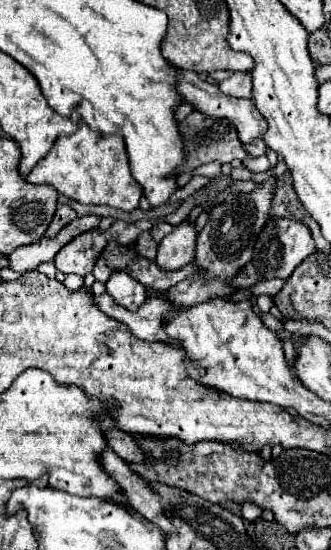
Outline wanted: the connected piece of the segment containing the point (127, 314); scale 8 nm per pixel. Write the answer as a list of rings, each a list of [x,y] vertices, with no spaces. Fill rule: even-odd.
[[[108,293],[94,295],[94,303],[106,313],[108,317],[124,323],[138,339],[142,341],[162,341],[170,343],[170,337],[164,333],[164,315],[170,311],[168,301],[164,301],[158,295],[148,297],[138,311],[122,309],[114,303],[114,299]]]

